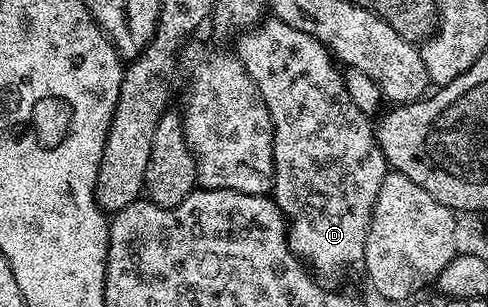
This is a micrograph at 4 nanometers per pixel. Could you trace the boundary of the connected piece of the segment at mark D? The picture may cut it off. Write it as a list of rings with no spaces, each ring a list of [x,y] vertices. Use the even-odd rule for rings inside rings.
[[[269,18],[238,40],[241,41],[235,55],[257,83],[273,123],[271,199],[286,218],[289,248],[314,276],[322,281],[333,280],[340,272],[365,263],[369,223],[375,210],[375,198],[379,198],[379,186],[383,186],[387,171],[385,155],[377,144],[374,121],[351,102],[338,61],[329,49],[311,38],[311,34],[303,34],[303,30],[287,26],[287,22]]]

